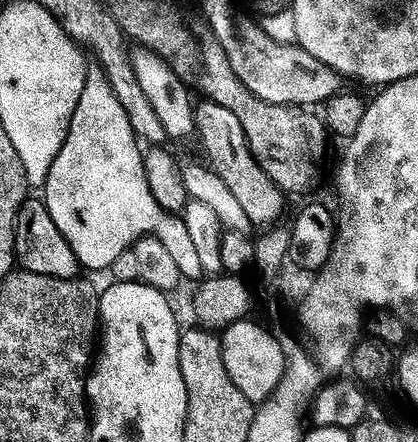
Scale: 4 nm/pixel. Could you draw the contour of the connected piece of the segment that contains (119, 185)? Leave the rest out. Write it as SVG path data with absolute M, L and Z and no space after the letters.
M100 66L88 69L85 89L79 98L79 106L73 119L69 122L69 133L65 139L63 150L55 160L43 189L43 199L47 210L51 210L51 218L63 233L63 238L71 242L71 250L79 258L82 269L101 272L120 261L126 253L145 236L156 236L167 246L175 258L182 277L186 281L202 279L199 250L195 250L195 241L187 230L184 219L180 215L170 214L159 206L155 194L151 194L151 186L145 173L145 157L131 121L115 96L105 72Z

